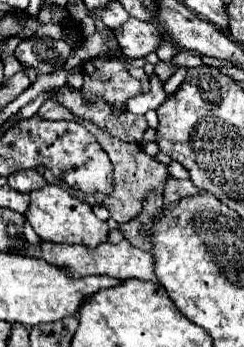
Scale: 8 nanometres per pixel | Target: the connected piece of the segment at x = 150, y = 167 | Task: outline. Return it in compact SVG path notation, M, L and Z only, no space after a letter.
M84 121L84 127L90 133L94 133L96 141L100 143L100 147L108 153L108 157L112 161L112 167L114 167L114 173L112 173L112 177L114 177L114 189L112 189L110 195L99 193L88 195L77 192L77 190L63 182L64 189L67 191L71 190L73 196L79 197L80 200L86 201L90 205L102 203L110 211L110 215L112 215L114 221L126 223L126 221L130 221L138 213L138 209L142 209L142 199L144 199L146 193L150 193L150 191L164 193L164 183L166 183L166 179L170 179L168 167L166 165L160 165L154 157L146 155L138 143L126 143L126 141L118 139L118 137L112 137L110 133L106 133L104 129L96 127L90 121Z

